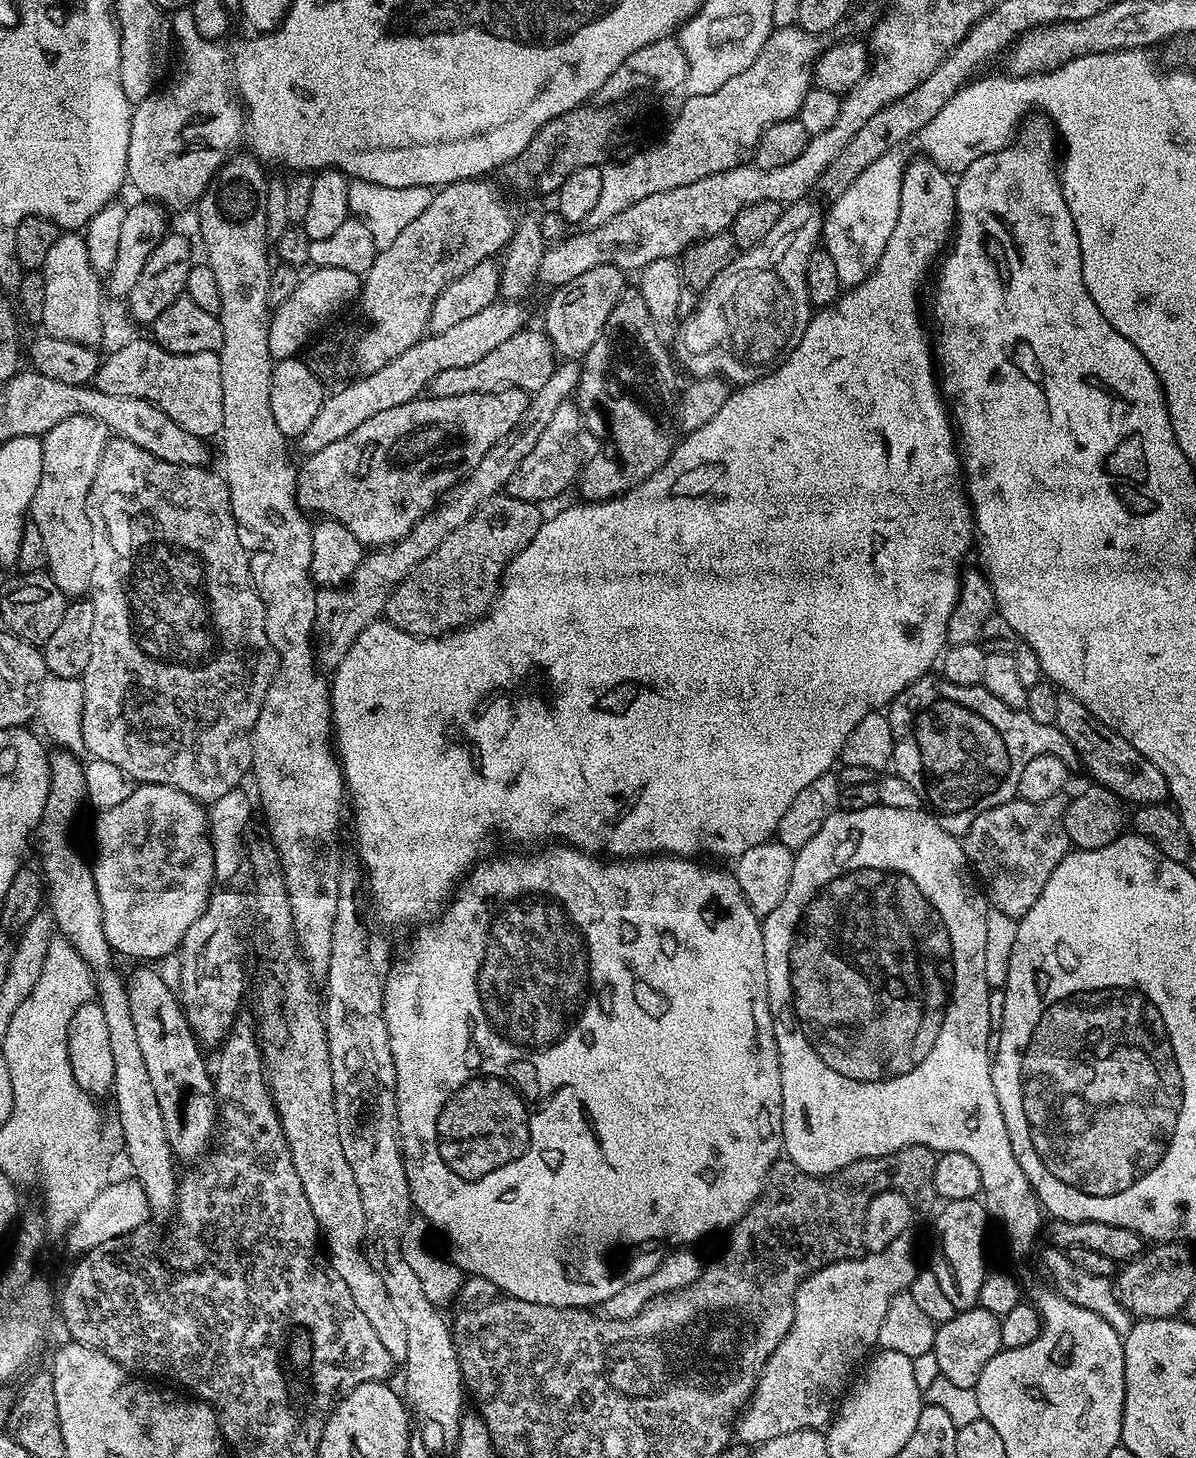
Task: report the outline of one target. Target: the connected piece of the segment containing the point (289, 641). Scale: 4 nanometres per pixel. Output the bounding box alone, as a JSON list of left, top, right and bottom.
[198,154,346,978]

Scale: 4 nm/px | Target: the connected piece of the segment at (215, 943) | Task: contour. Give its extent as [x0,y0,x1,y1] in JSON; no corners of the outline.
[178,891,244,1046]

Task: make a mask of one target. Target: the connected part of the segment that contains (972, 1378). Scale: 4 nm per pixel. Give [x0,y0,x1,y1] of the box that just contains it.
[931,1306,1002,1389]

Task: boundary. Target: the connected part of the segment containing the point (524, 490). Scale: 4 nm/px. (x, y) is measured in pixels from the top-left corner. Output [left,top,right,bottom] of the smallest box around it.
[510,403,582,502]

